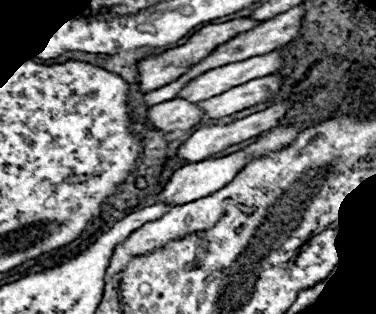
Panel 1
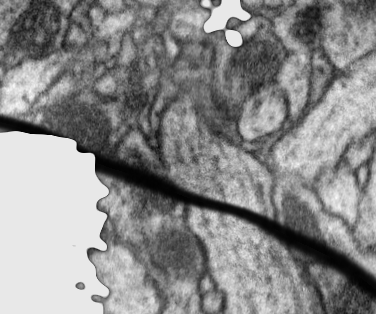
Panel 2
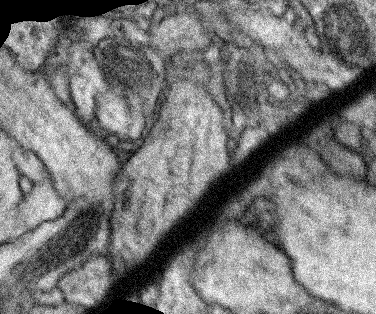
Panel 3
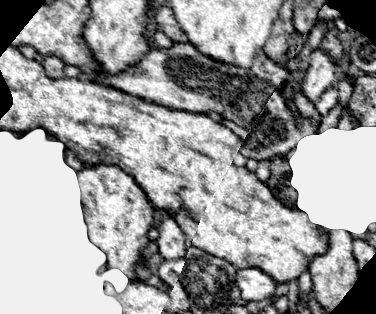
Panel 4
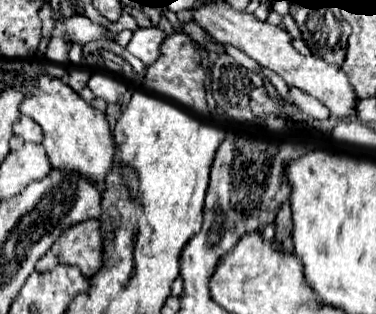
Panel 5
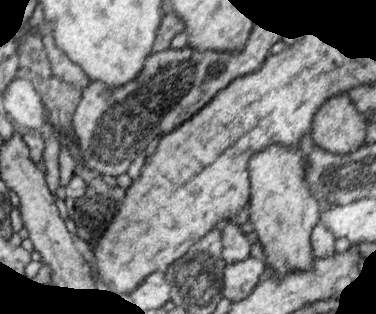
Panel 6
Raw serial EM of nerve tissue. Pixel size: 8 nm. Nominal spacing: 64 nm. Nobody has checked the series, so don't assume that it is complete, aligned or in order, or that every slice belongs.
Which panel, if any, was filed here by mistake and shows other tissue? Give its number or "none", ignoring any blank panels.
1

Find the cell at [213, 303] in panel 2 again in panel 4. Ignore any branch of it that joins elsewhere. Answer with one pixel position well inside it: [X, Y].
[53, 66]

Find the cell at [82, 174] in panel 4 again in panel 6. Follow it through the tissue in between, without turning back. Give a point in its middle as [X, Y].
[283, 211]

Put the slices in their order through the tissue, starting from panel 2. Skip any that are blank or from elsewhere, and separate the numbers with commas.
2, 3, 5, 6, 4

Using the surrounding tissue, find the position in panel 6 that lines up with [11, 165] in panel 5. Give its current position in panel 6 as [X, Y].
[355, 232]

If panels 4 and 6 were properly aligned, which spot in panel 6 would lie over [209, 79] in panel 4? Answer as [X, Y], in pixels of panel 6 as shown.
[151, 98]

